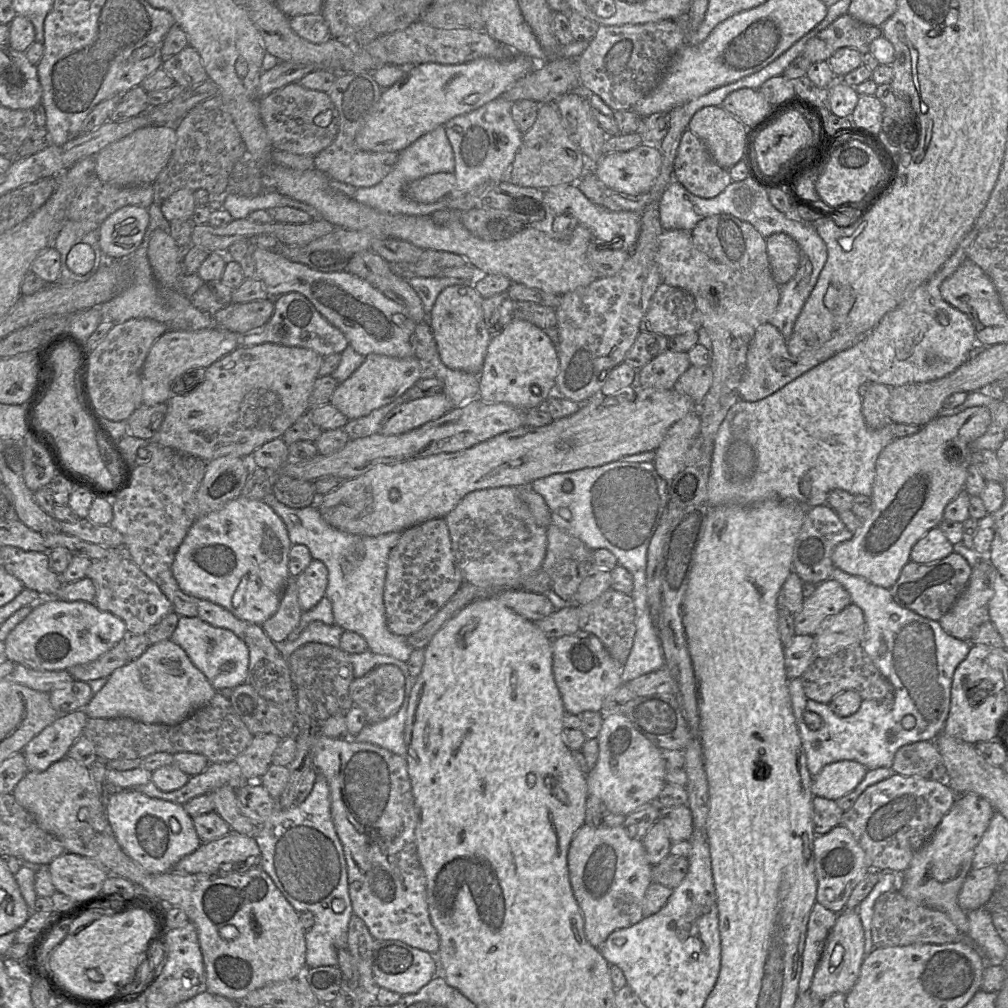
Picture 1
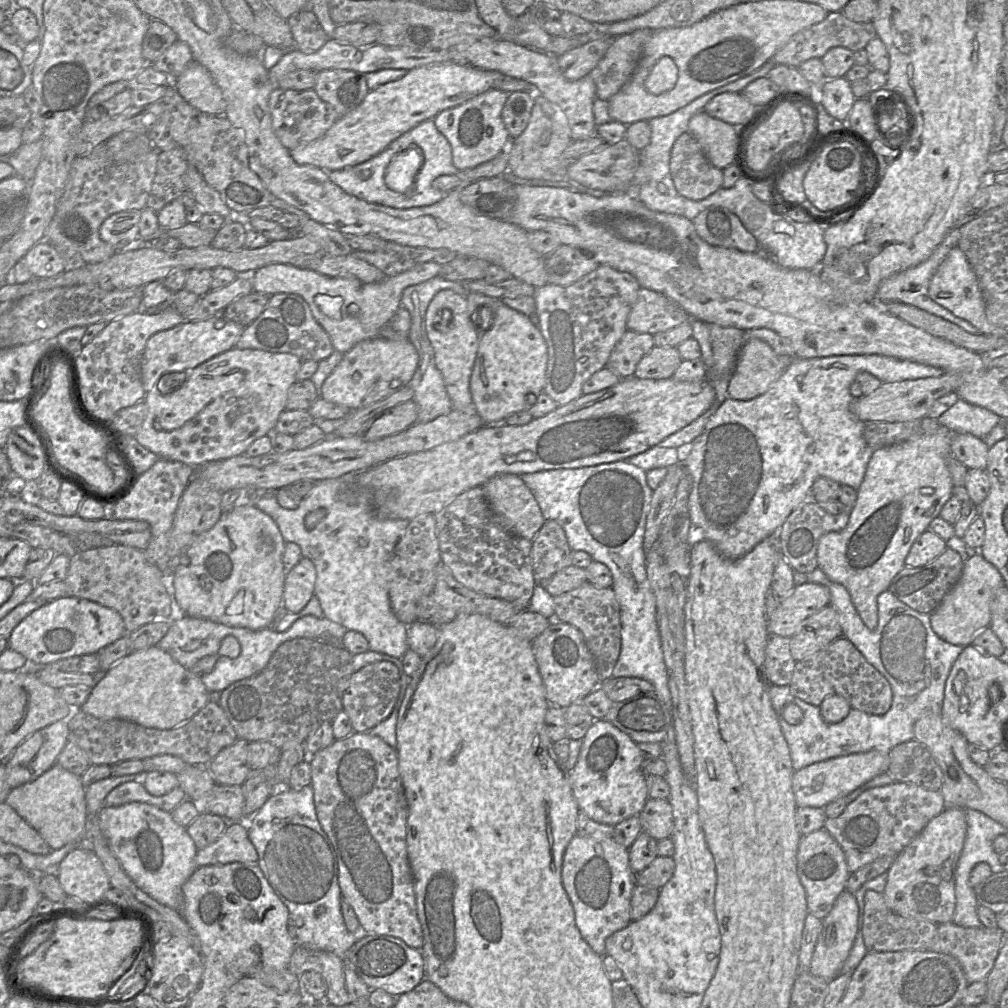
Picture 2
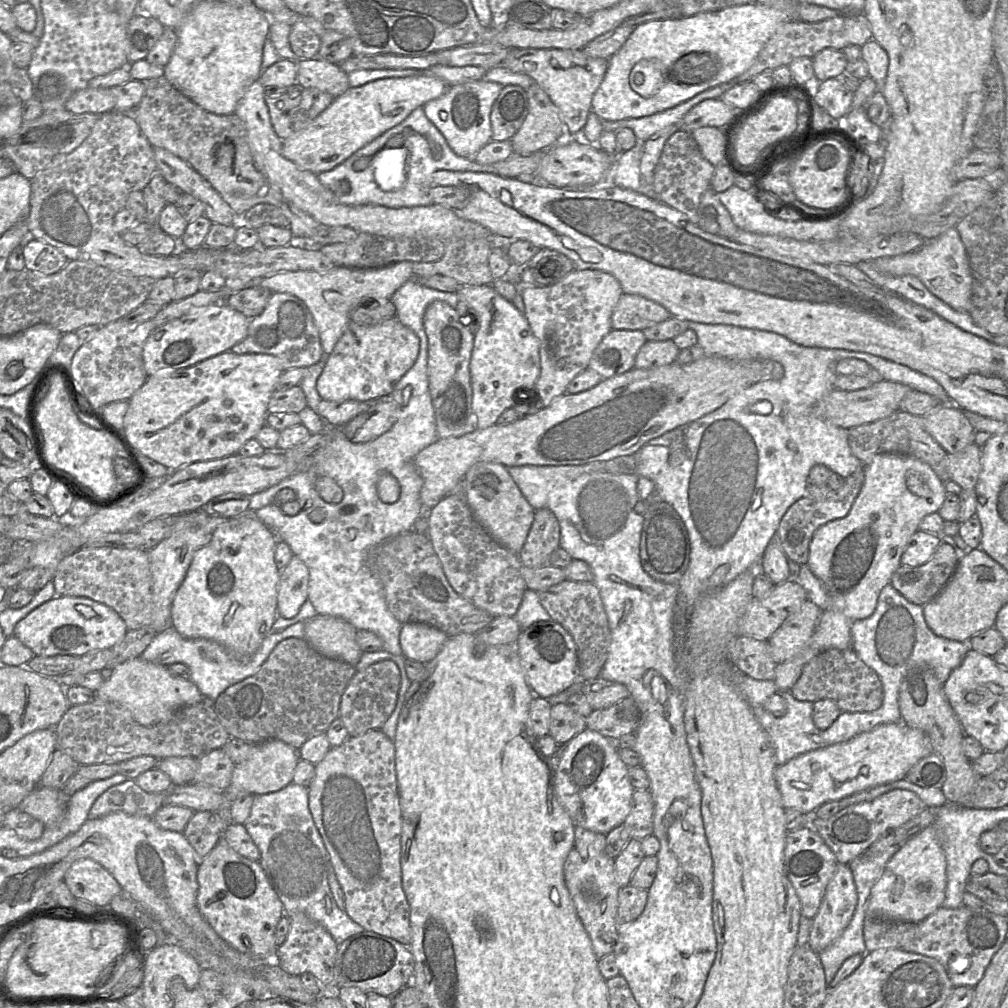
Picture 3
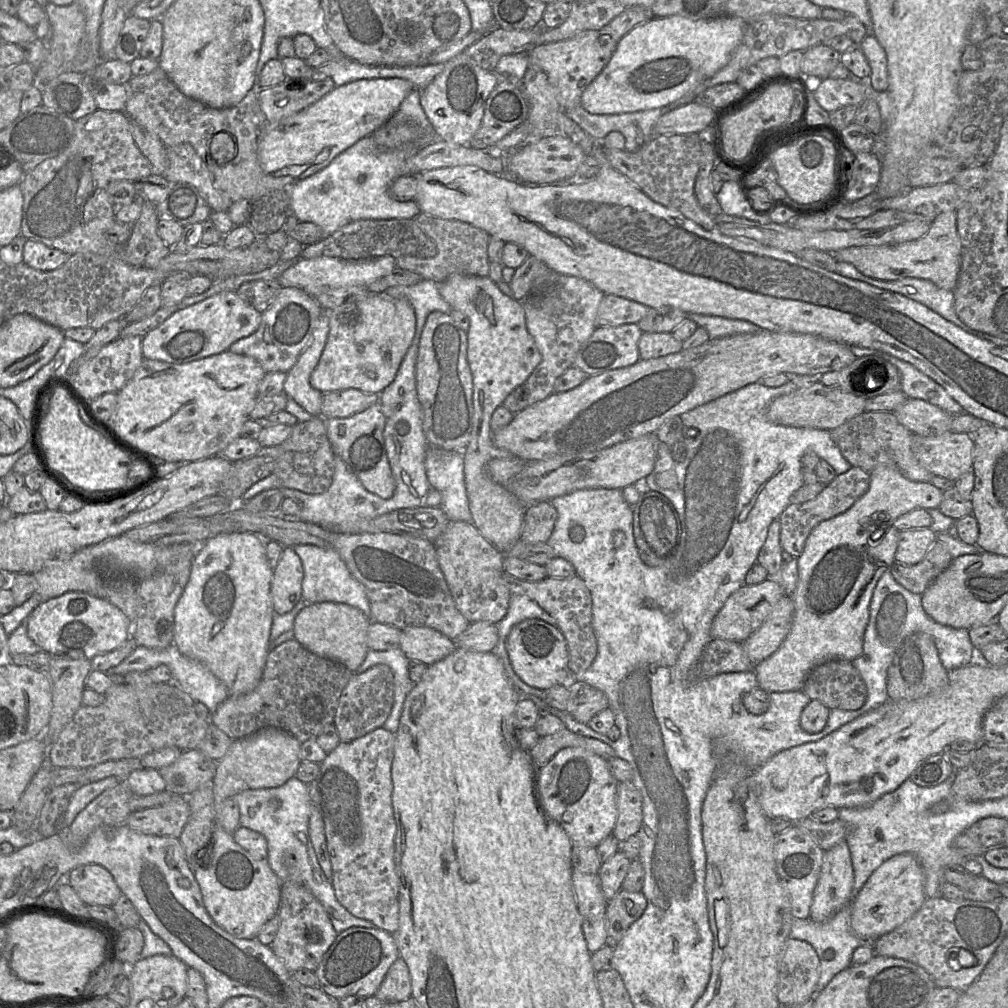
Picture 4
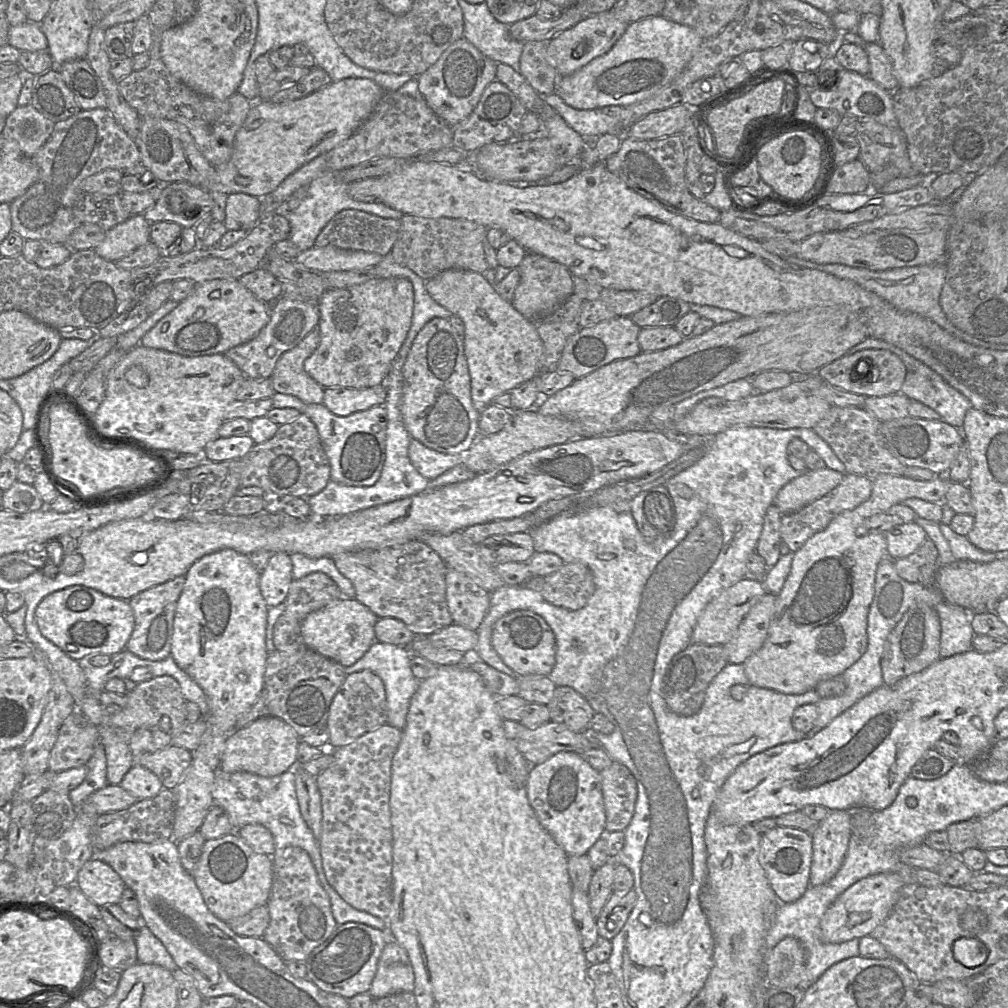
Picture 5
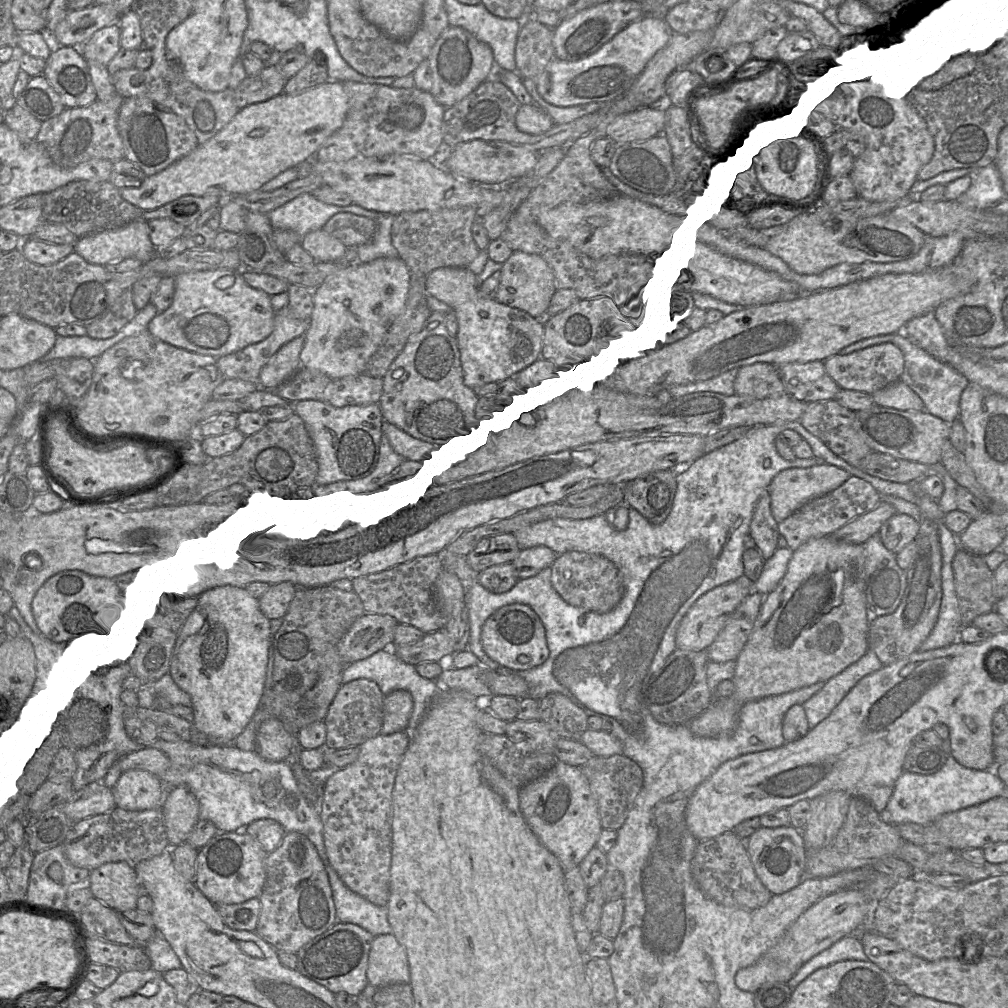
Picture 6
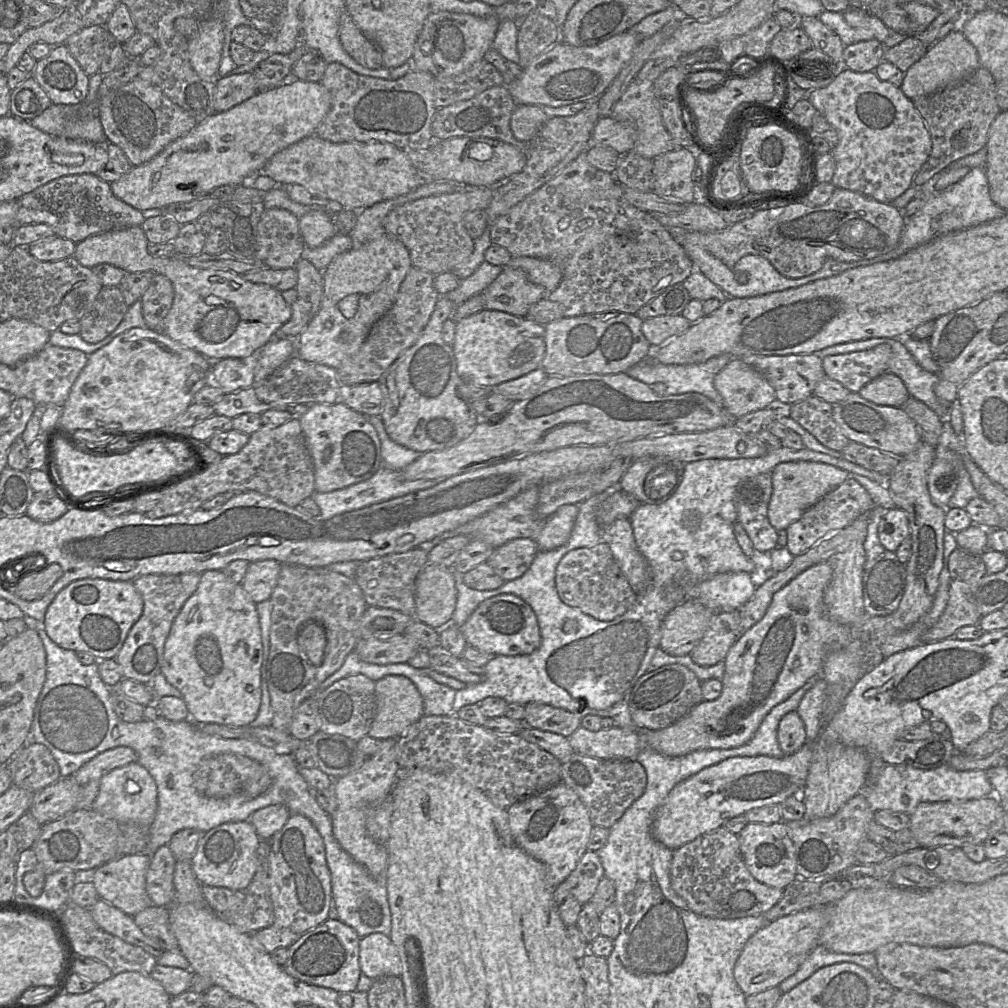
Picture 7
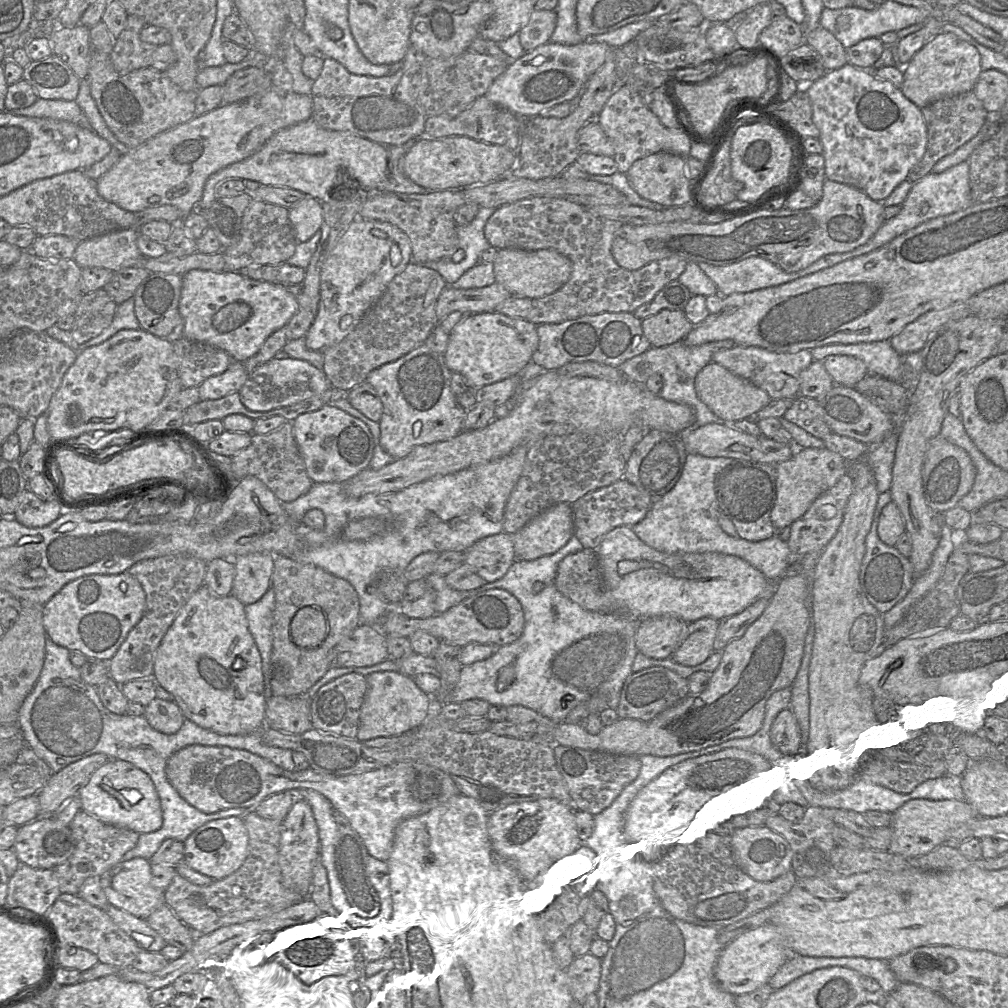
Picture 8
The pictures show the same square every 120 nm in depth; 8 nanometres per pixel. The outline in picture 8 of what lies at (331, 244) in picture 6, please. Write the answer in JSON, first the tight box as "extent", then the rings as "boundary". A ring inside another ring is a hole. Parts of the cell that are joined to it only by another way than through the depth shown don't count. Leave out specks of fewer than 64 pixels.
{"extent":[289,196,323,243],"boundary":[[[306,196],[289,210],[289,220],[298,243],[308,241],[319,231],[323,222],[321,202],[311,196]]]}

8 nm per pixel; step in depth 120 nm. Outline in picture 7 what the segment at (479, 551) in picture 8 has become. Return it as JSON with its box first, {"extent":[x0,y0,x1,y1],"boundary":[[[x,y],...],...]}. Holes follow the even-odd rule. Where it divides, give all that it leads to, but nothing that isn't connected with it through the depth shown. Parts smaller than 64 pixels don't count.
{"extent":[485,538,538,582],"boundary":[[[517,538],[494,548],[485,563],[489,564],[505,582],[512,581],[528,570],[538,552],[535,540]]]}

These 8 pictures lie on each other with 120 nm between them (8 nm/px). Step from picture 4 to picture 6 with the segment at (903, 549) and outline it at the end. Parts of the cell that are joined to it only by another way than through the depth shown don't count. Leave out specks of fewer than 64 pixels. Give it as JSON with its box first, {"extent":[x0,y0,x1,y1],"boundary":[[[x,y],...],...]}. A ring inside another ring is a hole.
{"extent":[879,513,920,554],"boundary":[[[896,513],[880,528],[879,534],[884,546],[897,554],[918,536],[920,524],[911,516]]]}

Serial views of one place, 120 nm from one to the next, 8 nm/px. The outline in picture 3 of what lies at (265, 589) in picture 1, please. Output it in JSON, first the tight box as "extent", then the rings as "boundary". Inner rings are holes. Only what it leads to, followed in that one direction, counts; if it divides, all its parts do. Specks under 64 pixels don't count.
{"extent":[172,513,280,659],"boundary":[[[242,513],[219,525],[210,541],[194,555],[172,603],[172,628],[186,639],[208,639],[226,648],[238,659],[249,659],[272,633],[277,611],[280,570],[275,563],[278,538],[255,513]]]}

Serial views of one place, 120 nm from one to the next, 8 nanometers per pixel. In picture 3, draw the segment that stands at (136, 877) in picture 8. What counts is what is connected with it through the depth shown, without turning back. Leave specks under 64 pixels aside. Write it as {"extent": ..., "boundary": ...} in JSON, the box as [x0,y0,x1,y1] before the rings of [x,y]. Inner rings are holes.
{"extent":[64,858,123,908],"boundary":[[[88,858],[77,860],[70,866],[64,883],[76,899],[103,908],[110,908],[111,899],[123,892],[108,870]]]}

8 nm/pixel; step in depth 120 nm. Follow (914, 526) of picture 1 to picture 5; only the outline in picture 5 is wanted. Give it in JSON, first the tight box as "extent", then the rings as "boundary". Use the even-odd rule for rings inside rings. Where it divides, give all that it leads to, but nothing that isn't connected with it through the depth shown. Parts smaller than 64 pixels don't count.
{"extent":[743,474,953,694],"boundary":[[[881,474],[873,481],[868,500],[853,510],[837,515],[824,530],[813,534],[794,553],[789,575],[782,590],[776,595],[775,611],[764,644],[743,663],[749,684],[784,694],[803,694],[815,689],[816,685],[825,679],[842,675],[856,663],[867,649],[868,614],[875,593],[876,571],[880,561],[887,556],[885,532],[869,532],[858,536],[857,529],[862,527],[869,517],[909,498],[942,503],[951,483],[953,482],[946,476],[921,481]]]}

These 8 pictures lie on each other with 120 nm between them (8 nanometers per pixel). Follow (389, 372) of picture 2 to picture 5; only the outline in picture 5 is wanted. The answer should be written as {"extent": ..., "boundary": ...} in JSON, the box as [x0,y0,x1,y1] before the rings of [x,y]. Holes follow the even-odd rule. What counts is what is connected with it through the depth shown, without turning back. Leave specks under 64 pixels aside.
{"extent":[304,278,414,389],"boundary":[[[373,278],[362,284],[351,287],[327,289],[317,301],[317,306],[319,309],[319,322],[316,329],[320,335],[320,342],[314,353],[304,362],[304,369],[306,373],[317,383],[319,383],[324,389],[333,387],[361,389],[380,384],[385,385],[385,380],[391,370],[392,364],[397,357],[402,344],[406,339],[412,322],[414,291],[410,280],[407,278]]]}

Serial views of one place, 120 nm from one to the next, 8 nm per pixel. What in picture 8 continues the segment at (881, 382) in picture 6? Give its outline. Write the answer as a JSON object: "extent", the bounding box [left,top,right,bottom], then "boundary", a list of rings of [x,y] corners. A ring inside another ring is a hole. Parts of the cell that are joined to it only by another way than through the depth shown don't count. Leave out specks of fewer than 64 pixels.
{"extent":[821,355,869,388],"boundary":[[[830,355],[821,362],[838,386],[854,388],[869,375],[865,363],[853,356]]]}

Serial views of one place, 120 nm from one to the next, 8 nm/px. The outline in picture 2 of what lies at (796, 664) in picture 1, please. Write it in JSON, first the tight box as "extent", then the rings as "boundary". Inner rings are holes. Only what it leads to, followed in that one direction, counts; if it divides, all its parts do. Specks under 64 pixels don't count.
{"extent":[763,636,796,685],"boundary":[[[770,636],[763,664],[763,675],[769,684],[789,685],[796,666],[790,651],[790,638]]]}

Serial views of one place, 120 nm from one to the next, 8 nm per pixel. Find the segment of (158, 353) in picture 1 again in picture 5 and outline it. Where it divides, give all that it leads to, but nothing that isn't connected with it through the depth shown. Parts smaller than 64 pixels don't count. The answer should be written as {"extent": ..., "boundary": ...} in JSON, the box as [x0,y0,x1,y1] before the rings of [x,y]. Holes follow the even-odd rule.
{"extent":[140,280,269,356],"boundary":[[[239,280],[197,282],[193,291],[142,337],[140,344],[183,356],[225,353],[255,338],[269,319],[267,305]]]}

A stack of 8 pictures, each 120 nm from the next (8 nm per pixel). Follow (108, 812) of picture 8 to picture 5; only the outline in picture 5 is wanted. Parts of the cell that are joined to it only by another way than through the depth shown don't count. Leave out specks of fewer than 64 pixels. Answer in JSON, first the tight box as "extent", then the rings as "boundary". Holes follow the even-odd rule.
{"extent":[119,765,164,800],"boundary":[[[133,765],[119,785],[137,800],[153,798],[164,789],[160,779],[140,765]]]}

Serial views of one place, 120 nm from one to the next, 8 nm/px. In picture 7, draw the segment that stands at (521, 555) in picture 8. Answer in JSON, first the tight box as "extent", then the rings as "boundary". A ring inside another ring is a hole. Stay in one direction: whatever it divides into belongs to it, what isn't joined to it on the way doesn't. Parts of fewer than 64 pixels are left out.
{"extent":[535,504,578,551],"boundary":[[[566,504],[546,519],[543,529],[535,538],[539,551],[555,550],[568,541],[578,511],[578,505]]]}

